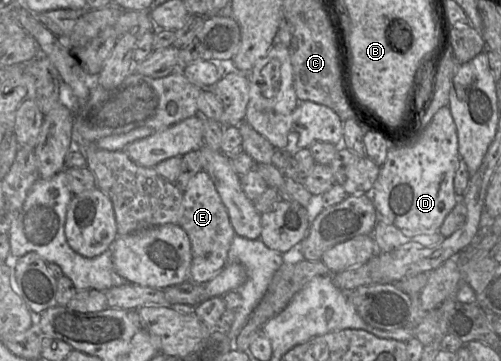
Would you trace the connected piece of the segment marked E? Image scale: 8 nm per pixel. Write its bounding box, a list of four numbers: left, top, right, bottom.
[178,171,235,284]

